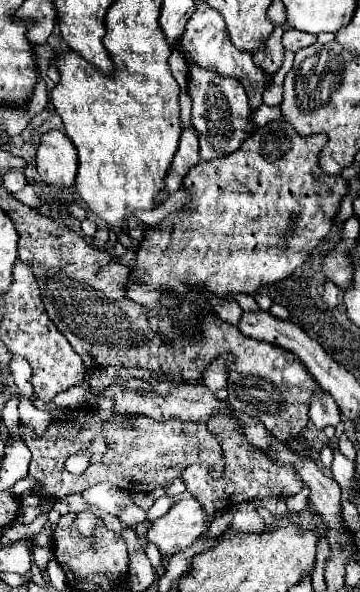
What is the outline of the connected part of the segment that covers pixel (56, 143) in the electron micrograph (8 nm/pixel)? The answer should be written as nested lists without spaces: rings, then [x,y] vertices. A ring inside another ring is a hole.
[[[53,129],[41,135],[37,149],[37,173],[53,187],[55,193],[73,185],[77,175],[77,149],[63,131]]]

